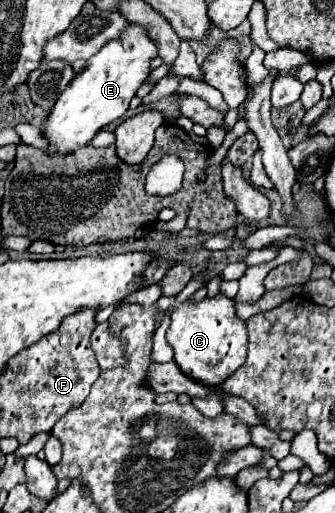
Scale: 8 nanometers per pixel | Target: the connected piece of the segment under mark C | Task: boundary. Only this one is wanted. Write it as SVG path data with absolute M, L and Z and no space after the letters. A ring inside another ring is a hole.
M225 294L203 298L201 302L181 302L173 314L167 330L167 342L175 350L177 366L195 380L219 386L231 376L247 358L247 326L237 318L235 300Z

